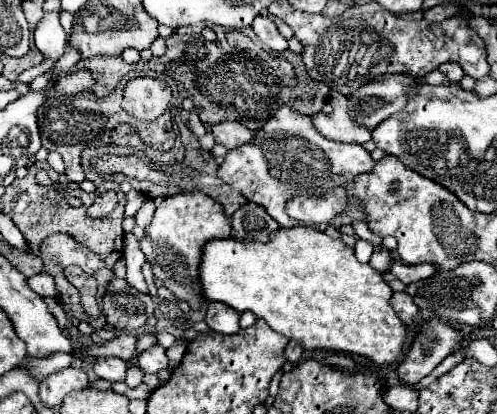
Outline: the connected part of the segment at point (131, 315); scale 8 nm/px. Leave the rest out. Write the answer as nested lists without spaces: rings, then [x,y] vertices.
[[[113,277],[107,285],[103,295],[103,313],[109,325],[117,325],[121,331],[139,331],[153,311],[153,299],[131,287],[125,279]]]

